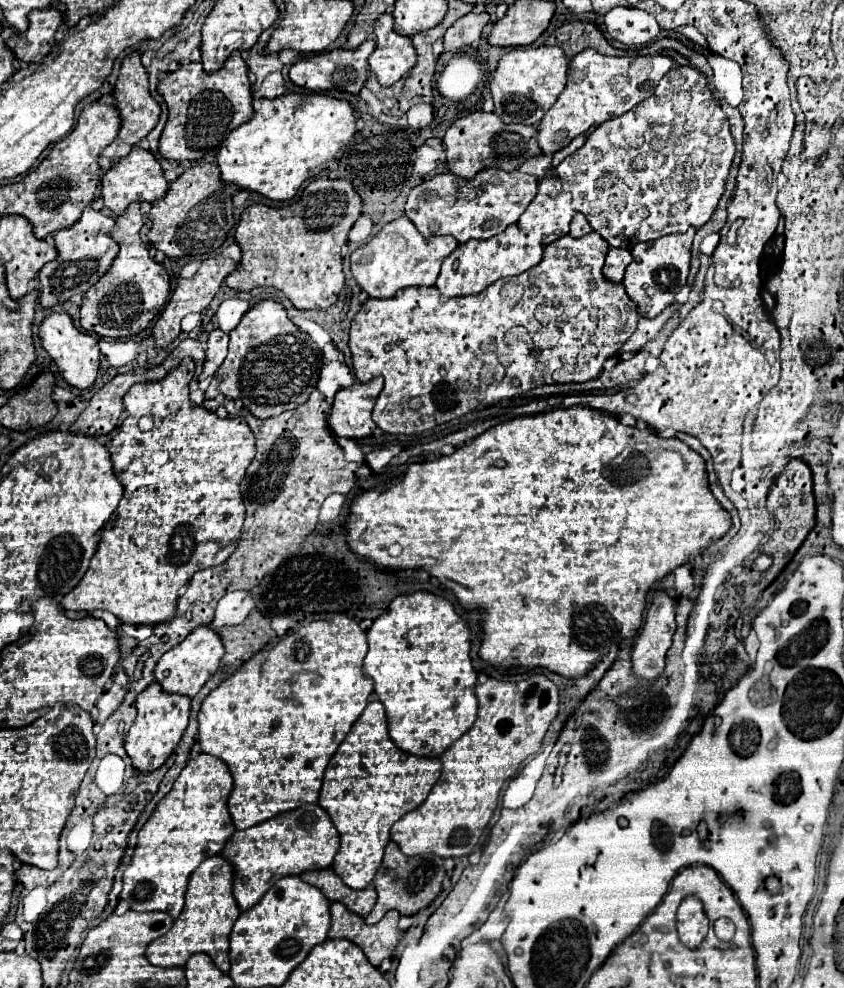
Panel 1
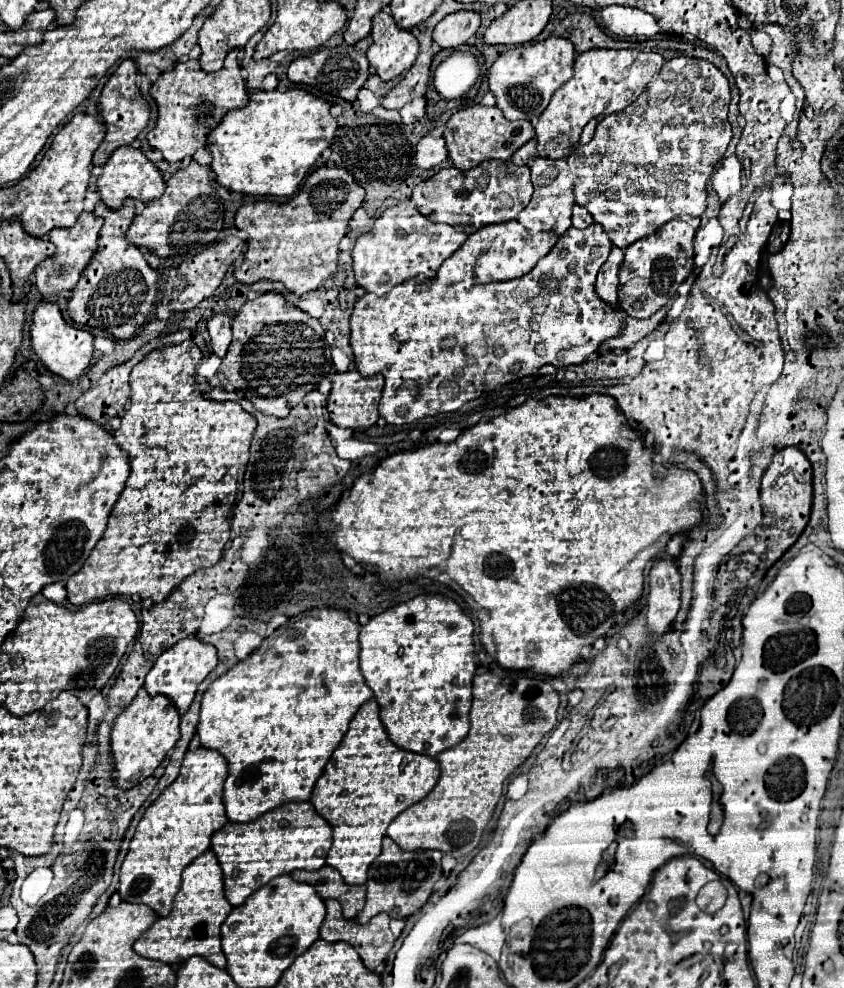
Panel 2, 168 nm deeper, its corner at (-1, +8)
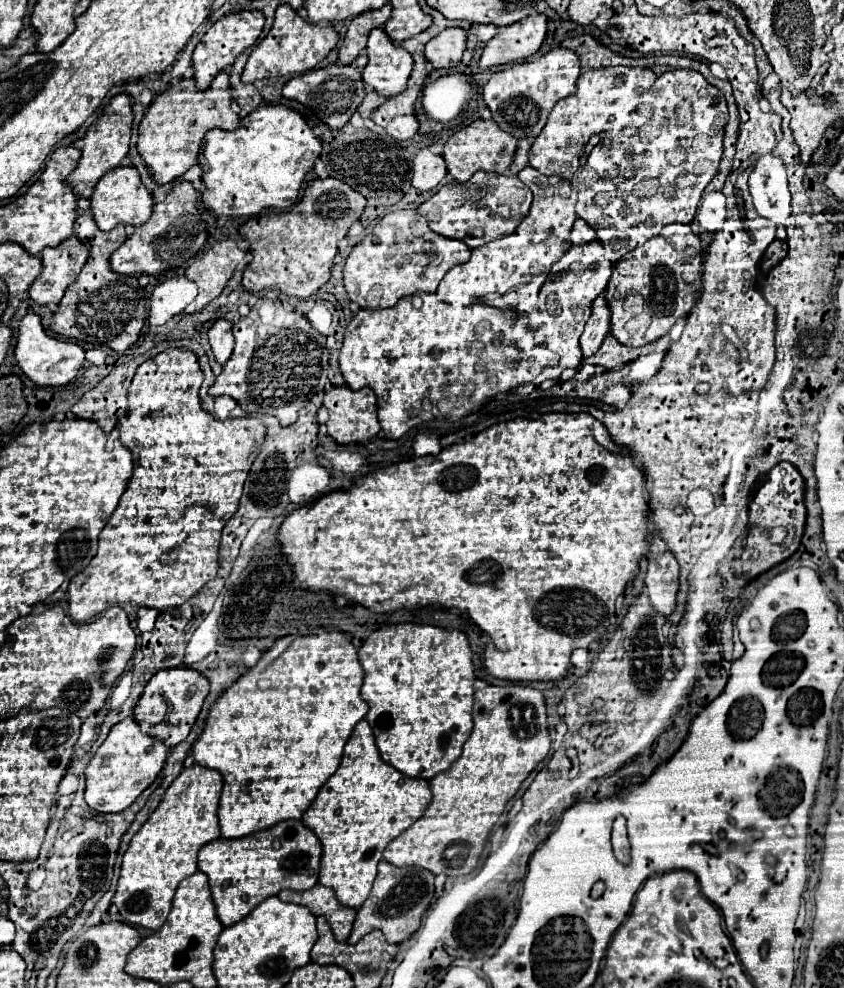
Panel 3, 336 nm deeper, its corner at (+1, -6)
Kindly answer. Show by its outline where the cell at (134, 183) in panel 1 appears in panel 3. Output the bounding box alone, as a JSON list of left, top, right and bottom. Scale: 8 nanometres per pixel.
[90,166,154,230]

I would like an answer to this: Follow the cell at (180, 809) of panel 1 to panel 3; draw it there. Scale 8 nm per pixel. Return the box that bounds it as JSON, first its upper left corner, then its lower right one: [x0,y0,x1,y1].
[114,764,224,930]

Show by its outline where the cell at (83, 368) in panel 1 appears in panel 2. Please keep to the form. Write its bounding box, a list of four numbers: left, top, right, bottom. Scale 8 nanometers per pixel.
[30,302,92,380]

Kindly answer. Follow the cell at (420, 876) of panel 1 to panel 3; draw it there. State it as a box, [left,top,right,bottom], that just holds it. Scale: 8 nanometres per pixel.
[348,860,434,944]

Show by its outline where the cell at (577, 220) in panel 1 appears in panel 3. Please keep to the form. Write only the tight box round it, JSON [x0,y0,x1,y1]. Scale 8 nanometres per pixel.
[570,218,596,244]

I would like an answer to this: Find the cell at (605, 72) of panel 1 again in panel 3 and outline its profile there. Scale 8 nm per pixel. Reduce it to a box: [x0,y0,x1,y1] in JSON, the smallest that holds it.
[530,66,658,180]

